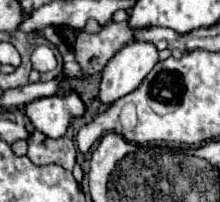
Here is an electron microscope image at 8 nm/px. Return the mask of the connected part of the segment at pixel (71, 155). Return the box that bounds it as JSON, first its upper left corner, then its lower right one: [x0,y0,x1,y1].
[26,130,76,171]

